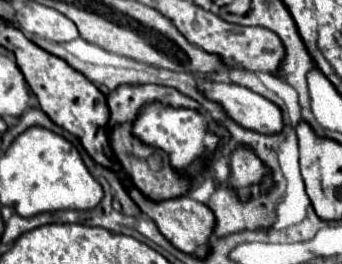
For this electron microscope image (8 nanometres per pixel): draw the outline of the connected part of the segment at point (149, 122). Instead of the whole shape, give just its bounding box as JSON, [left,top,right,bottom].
[133,103,219,171]

